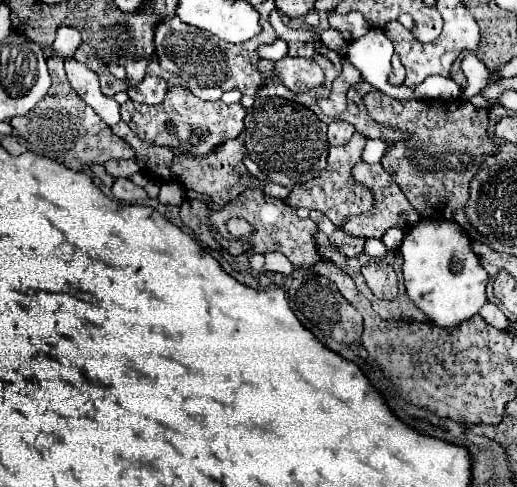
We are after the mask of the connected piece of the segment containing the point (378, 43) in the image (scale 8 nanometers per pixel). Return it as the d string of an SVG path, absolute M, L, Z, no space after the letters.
M371 28L367 34L349 42L345 56L361 72L361 76L377 90L387 90L387 76L392 72L391 58L394 46L380 28Z

